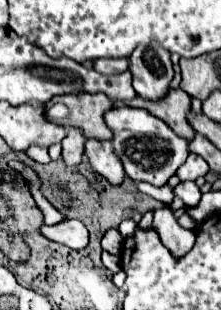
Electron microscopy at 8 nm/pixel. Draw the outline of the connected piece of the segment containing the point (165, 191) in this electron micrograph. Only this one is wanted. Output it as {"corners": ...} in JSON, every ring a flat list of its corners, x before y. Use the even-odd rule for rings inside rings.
{"corners":[[137,182,137,188,149,196,153,196,155,200,163,202,163,204,171,204,173,200,173,192,171,192,171,186,153,186,149,182]]}

